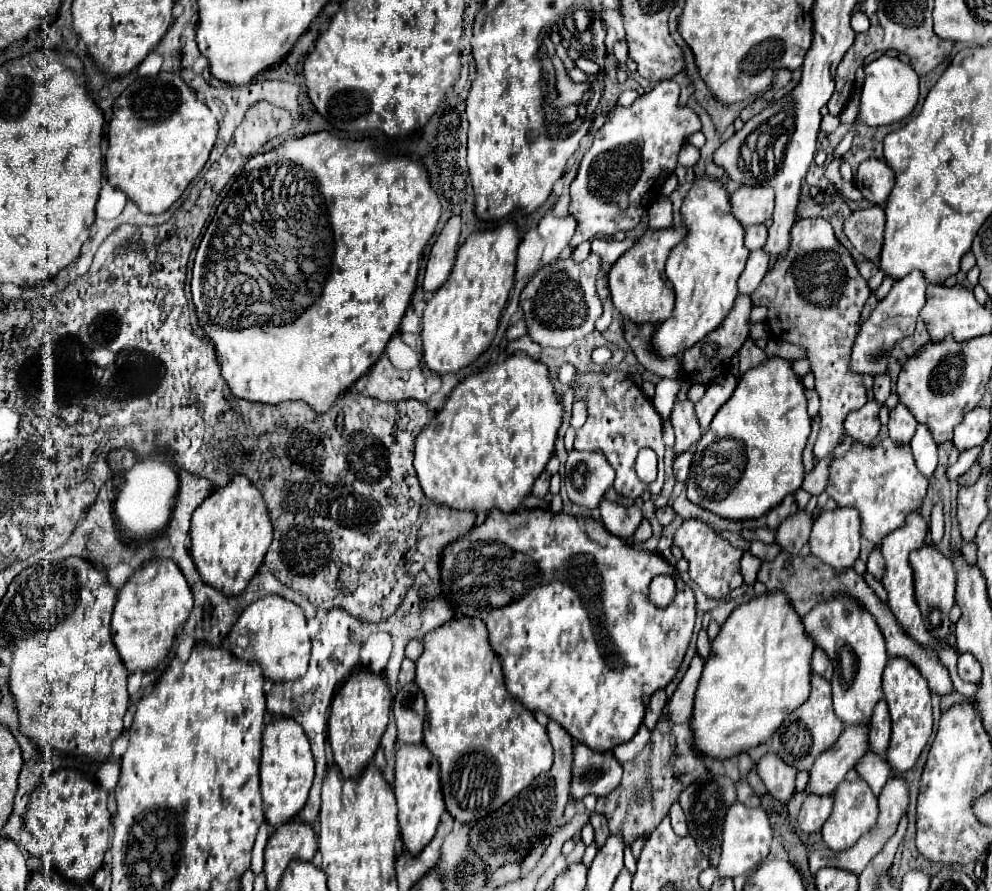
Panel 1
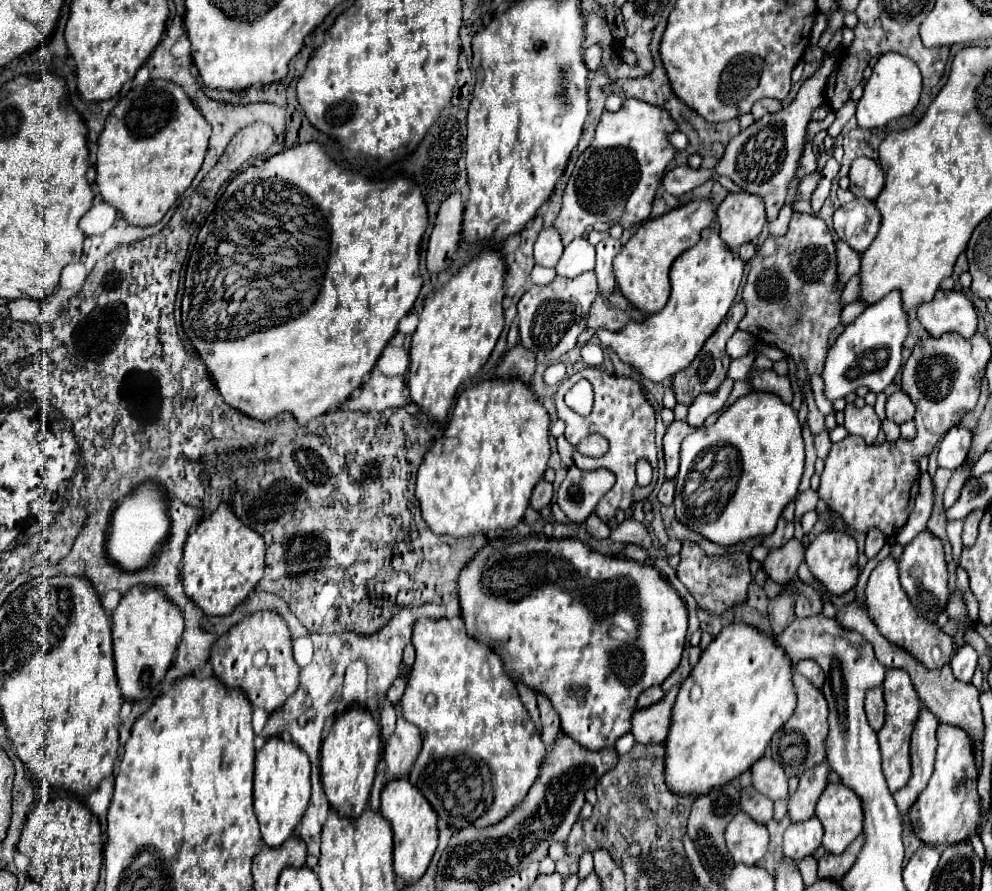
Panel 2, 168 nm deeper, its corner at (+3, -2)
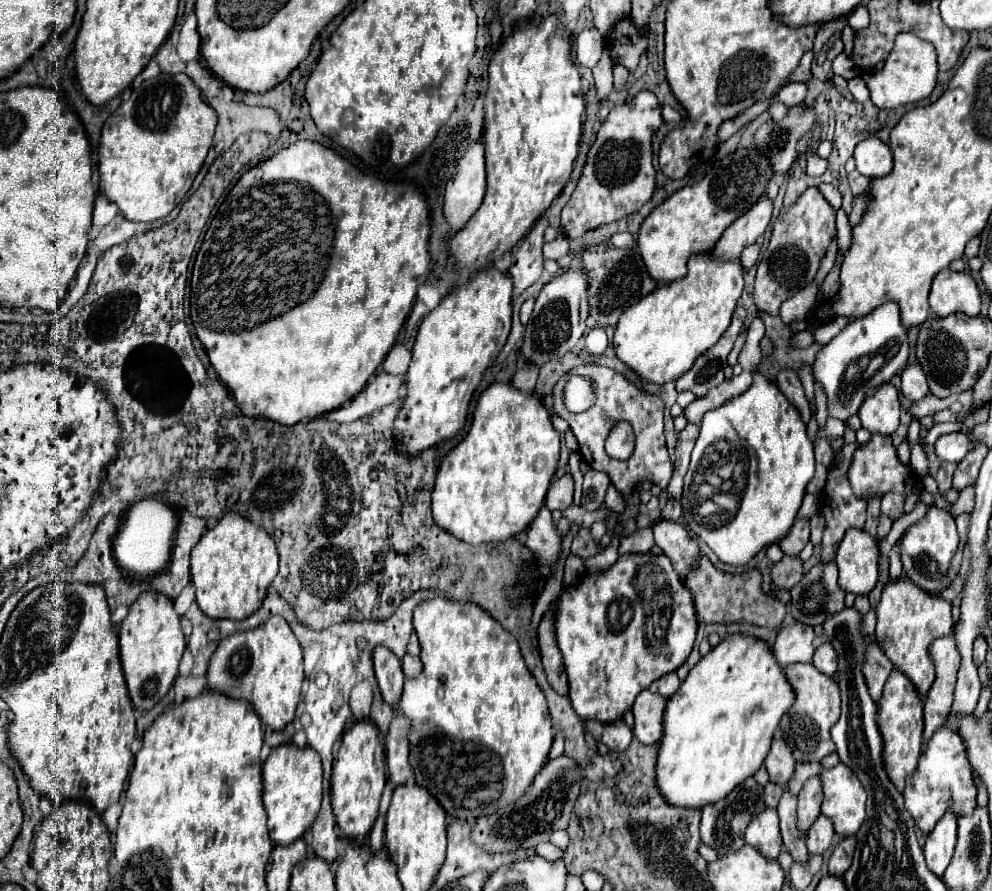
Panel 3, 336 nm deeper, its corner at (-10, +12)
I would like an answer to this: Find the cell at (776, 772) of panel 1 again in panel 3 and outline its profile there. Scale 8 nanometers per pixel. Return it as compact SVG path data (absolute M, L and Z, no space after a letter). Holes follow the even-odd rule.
M775 739L773 747L765 759L765 767L769 771L769 779L781 787L785 787L793 773L795 773L795 761L791 755L791 749L783 739Z

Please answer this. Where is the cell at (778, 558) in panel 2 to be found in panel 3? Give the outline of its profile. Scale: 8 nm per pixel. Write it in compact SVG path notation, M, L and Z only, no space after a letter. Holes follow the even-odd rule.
M783 555L783 559L773 565L771 577L773 577L773 589L775 587L791 589L803 577L803 561L793 555Z

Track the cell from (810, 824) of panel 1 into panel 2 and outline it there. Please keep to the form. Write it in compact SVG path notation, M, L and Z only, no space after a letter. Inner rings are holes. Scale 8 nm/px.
M816 817L804 821L804 823L790 823L784 833L784 855L802 861L804 857L810 857L818 851L822 843L822 827Z

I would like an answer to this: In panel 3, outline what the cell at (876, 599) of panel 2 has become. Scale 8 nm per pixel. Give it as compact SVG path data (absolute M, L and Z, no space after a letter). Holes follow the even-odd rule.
M905 573L883 585L881 599L877 605L877 639L883 641L881 647L885 655L901 673L905 673L917 685L917 691L921 695L929 691L935 679L935 665L929 655L929 645L939 637L947 637L951 629L951 605L941 597L925 593L919 585L909 581Z

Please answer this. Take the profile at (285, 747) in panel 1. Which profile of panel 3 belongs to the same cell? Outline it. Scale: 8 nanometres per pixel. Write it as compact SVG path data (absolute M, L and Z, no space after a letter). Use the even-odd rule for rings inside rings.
M279 745L263 763L263 805L269 815L269 833L277 845L289 845L311 827L321 805L321 759L313 749Z

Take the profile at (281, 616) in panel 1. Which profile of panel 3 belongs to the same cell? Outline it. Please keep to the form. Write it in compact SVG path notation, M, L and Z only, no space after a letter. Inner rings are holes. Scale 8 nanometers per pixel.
M275 615L257 629L233 633L221 639L211 657L207 675L207 687L253 703L261 721L277 731L295 717L295 707L299 703L301 685L305 679L303 651L297 637L289 629L289 623L281 615Z

